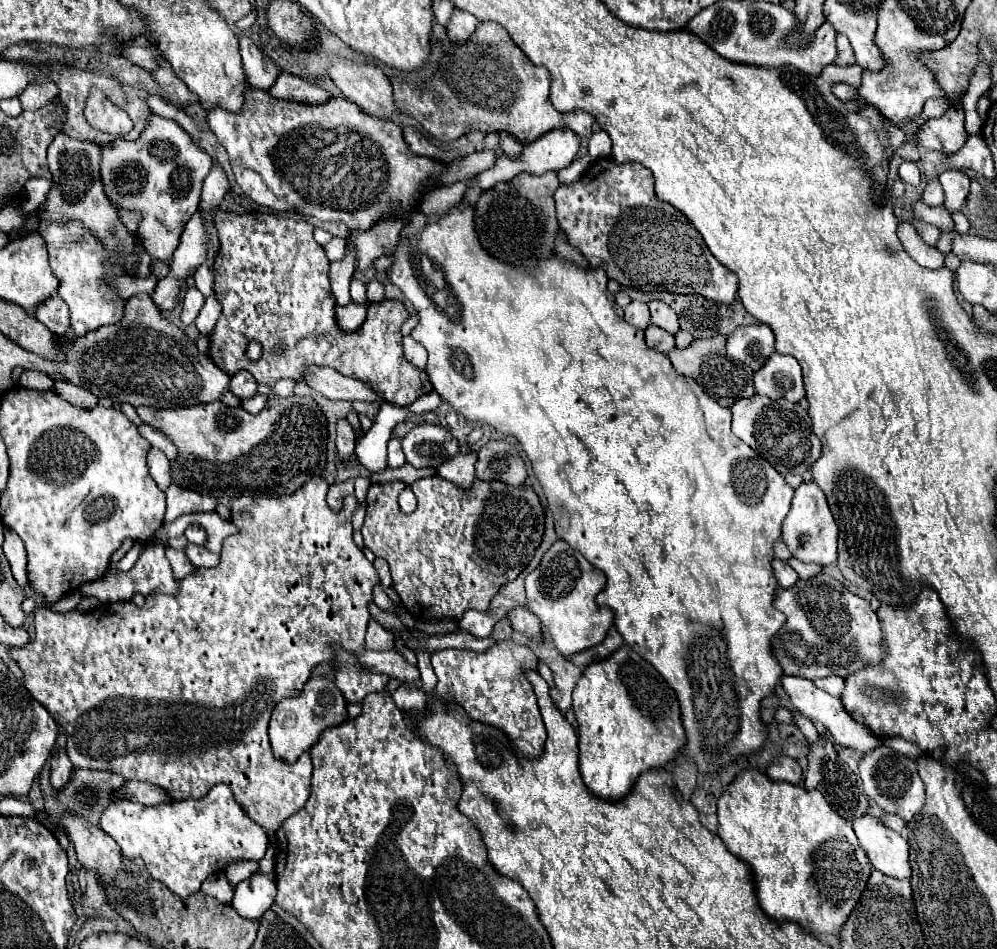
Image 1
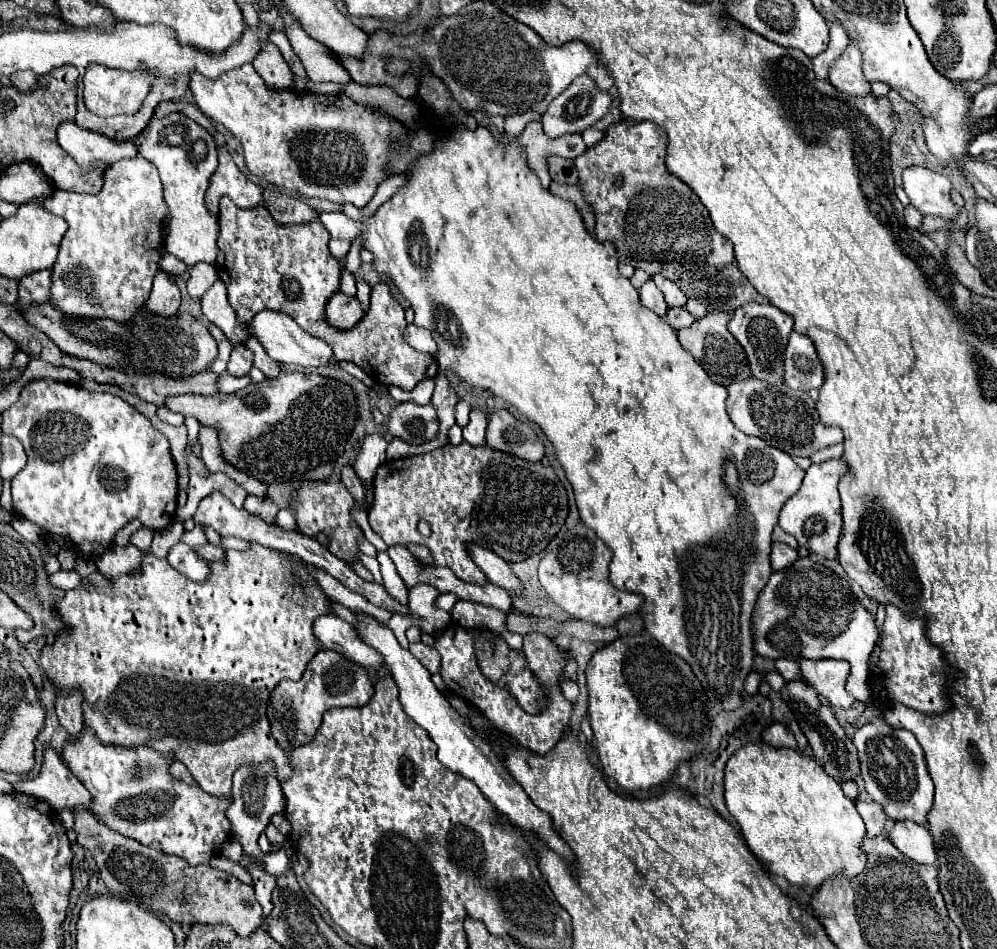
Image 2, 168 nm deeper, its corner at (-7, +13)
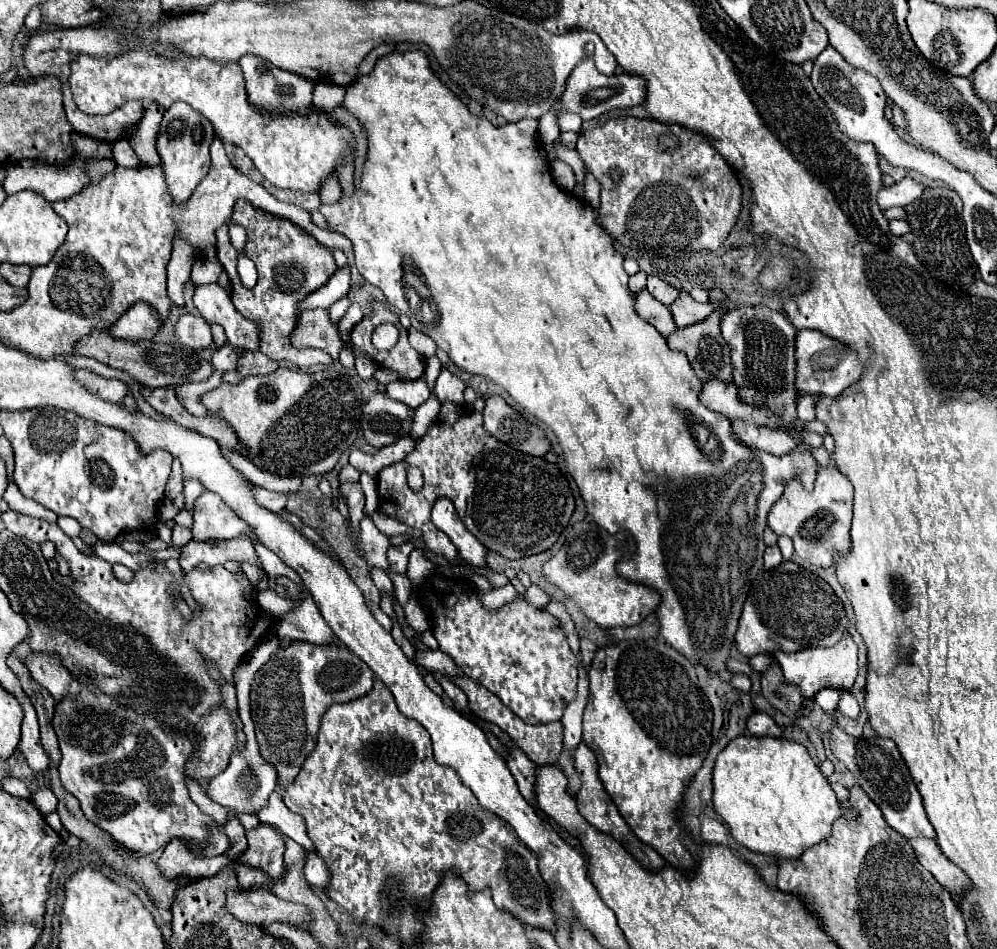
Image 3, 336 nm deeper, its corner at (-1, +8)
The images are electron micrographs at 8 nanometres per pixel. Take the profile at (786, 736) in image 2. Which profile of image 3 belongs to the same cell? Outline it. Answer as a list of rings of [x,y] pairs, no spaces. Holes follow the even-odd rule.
[[[753,713],[751,719],[747,719],[747,731],[753,737],[781,737],[781,729],[767,713]]]

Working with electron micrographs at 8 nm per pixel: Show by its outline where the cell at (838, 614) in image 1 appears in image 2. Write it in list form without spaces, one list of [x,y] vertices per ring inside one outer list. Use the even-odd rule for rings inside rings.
[[[799,558],[791,566],[773,572],[761,590],[755,614],[751,616],[753,648],[767,658],[841,658],[851,662],[846,690],[857,700],[869,700],[867,660],[875,648],[877,628],[873,616],[857,602],[849,584],[833,570],[809,558]]]

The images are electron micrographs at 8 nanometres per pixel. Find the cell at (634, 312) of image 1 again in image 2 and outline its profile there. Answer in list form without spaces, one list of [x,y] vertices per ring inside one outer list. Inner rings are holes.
[[[653,280],[645,282],[645,284],[639,288],[639,294],[641,294],[641,302],[643,302],[649,310],[653,310],[657,316],[665,316],[665,314],[667,314],[667,304],[665,304],[665,300],[663,300],[663,294],[661,294],[661,290],[655,286]]]

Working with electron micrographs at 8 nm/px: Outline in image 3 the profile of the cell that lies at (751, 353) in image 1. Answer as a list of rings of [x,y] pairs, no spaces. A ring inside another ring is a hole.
[[[737,307],[723,315],[721,333],[731,349],[733,359],[733,383],[741,393],[749,391],[753,403],[783,409],[783,423],[797,419],[797,389],[793,387],[793,339],[797,329],[787,315],[769,307]]]

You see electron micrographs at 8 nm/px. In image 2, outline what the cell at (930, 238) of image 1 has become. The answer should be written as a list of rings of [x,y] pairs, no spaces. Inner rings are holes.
[[[909,166],[903,170],[903,188],[907,192],[909,204],[921,214],[941,216],[945,220],[955,220],[959,210],[949,198],[951,182],[937,172],[923,166]]]

